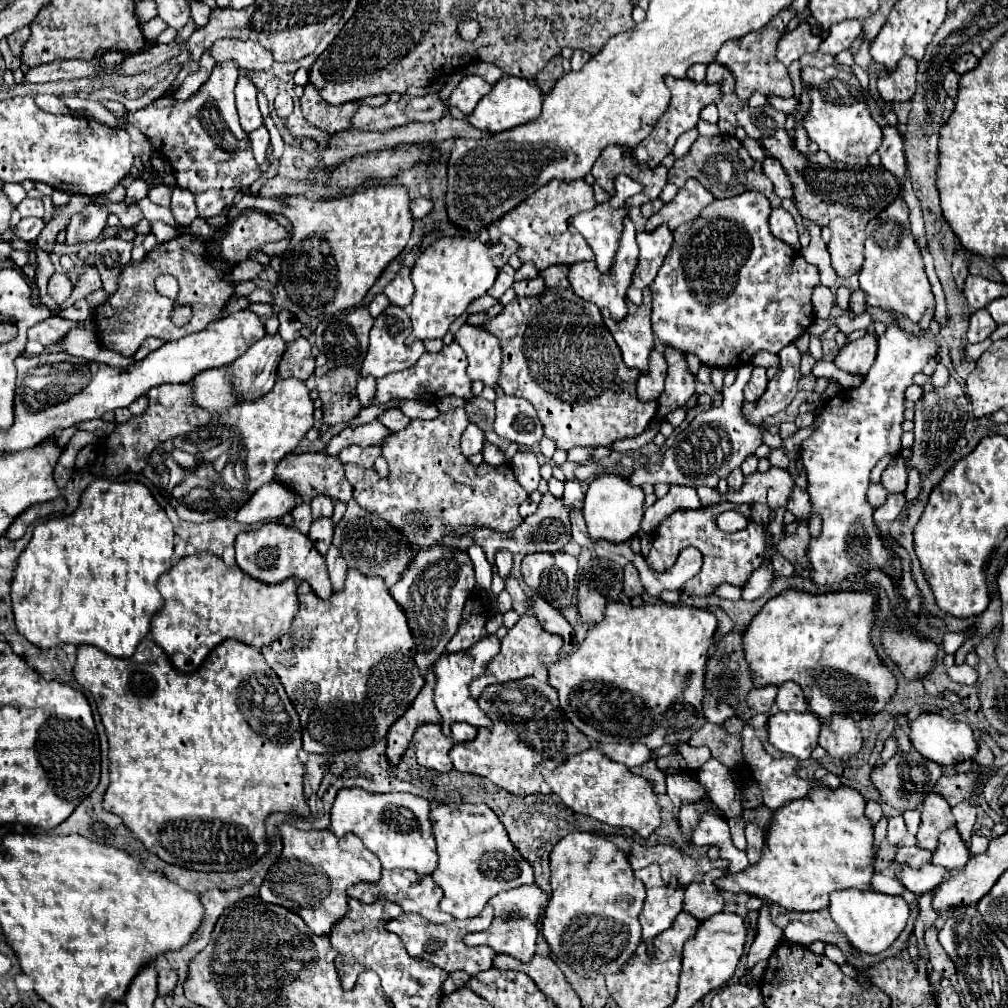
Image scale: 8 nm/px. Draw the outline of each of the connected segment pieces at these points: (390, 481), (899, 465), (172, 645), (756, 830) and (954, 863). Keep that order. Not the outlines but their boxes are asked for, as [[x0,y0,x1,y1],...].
[[353,408,527,548],[881,456,907,494],[151,552,299,672],[745,822,765,864],[931,828,969,872]]

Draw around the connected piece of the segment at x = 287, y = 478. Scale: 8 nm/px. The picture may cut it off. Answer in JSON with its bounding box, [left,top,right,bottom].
[275,452,351,502]

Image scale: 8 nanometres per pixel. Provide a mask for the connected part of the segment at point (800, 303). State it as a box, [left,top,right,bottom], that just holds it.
[649,192,819,368]

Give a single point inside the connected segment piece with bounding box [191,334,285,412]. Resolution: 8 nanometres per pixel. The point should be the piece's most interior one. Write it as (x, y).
(253, 374)

